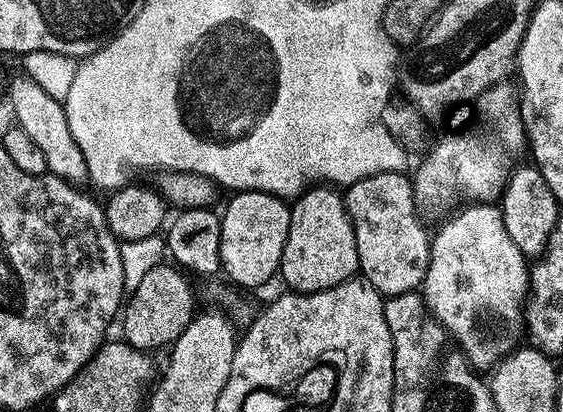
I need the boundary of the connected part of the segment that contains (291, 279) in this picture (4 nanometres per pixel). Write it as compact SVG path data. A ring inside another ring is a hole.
M317 185L309 187L303 195L299 196L291 204L292 212L290 213L290 233L286 237L286 249L282 249L282 261L280 262L280 270L278 272L279 278L284 278L285 288L291 289L296 293L311 293L314 291L321 291L322 289L330 289L334 285L338 285L342 281L353 278L360 271L360 258L358 257L358 245L356 244L356 230L352 228L352 220L348 218L348 209L346 206L346 199L343 194L339 195L339 190L333 189L328 185Z

